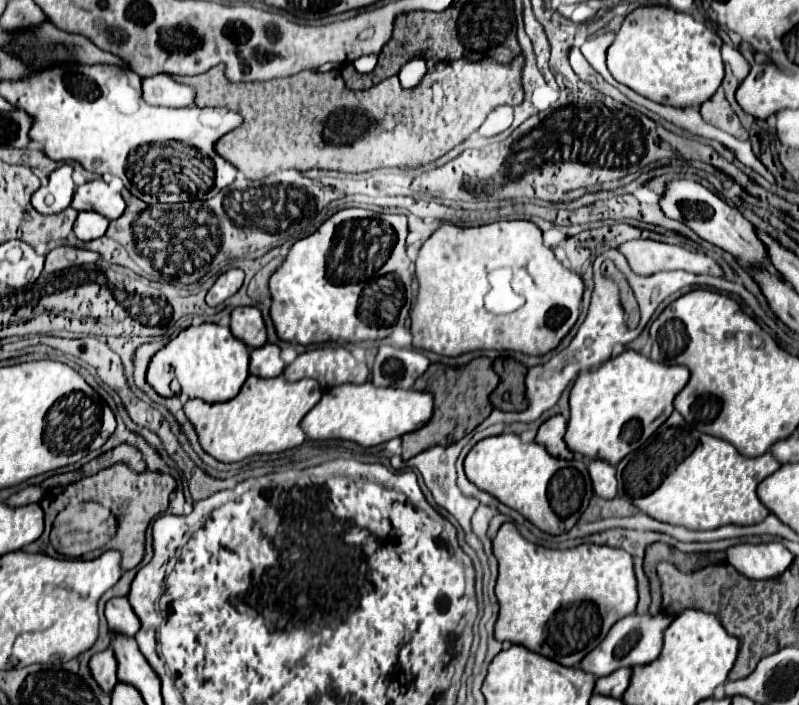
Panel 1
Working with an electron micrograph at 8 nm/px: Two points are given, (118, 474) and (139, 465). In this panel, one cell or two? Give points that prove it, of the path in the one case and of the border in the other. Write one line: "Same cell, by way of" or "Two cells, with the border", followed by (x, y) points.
Two cells, with the border (96, 474), (103, 469), (107, 469), (107, 467), (112, 467), (119, 463), (127, 464), (137, 473), (146, 471)

